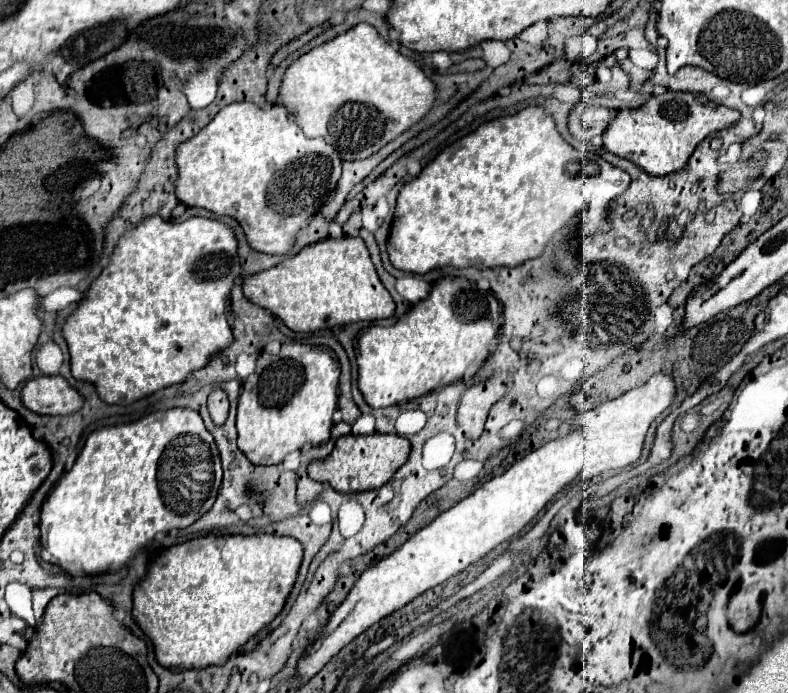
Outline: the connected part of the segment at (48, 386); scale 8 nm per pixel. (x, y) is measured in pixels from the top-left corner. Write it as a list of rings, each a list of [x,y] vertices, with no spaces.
[[[38,376],[26,382],[20,394],[22,404],[48,416],[64,416],[82,408],[84,398],[62,376]]]

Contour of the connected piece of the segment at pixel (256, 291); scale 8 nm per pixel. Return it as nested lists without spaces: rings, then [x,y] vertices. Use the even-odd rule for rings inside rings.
[[[324,238],[304,246],[280,264],[244,278],[244,296],[280,318],[292,332],[330,330],[358,320],[382,320],[394,314],[394,300],[382,286],[362,238]]]

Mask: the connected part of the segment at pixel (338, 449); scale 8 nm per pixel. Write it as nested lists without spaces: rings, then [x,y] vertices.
[[[368,434],[368,436],[342,436],[336,440],[336,446],[330,456],[324,460],[312,460],[308,464],[308,476],[322,484],[330,484],[334,490],[350,494],[350,492],[364,492],[376,490],[386,484],[394,472],[406,462],[410,454],[410,442],[396,434]]]

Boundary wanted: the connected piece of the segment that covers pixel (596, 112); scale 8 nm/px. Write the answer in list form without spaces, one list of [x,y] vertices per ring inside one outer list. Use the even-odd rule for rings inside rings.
[[[584,106],[574,108],[568,116],[568,130],[580,142],[594,142],[606,130],[610,122],[610,110],[604,106]]]

